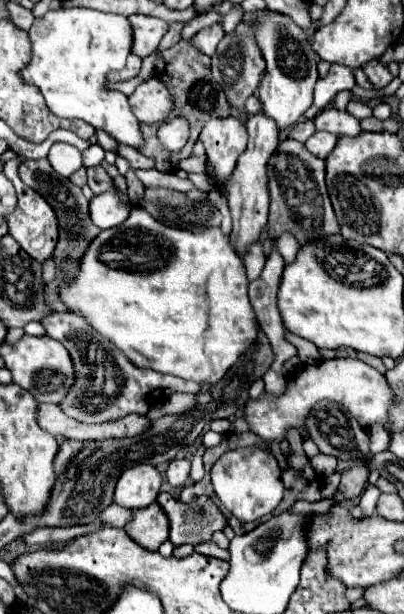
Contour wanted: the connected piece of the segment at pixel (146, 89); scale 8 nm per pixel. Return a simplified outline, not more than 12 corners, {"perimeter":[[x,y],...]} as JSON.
{"perimeter":[[156,77],[138,85],[128,99],[140,123],[160,123],[174,107]]}

